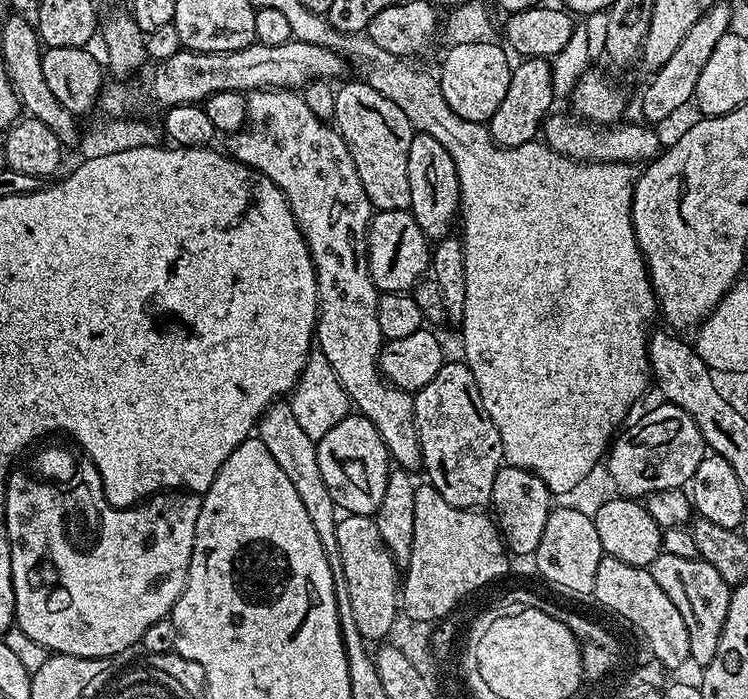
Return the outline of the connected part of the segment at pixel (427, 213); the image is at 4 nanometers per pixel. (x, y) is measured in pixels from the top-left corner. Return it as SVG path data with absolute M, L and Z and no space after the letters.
M416 132L410 142L408 173L412 203L410 211L418 226L429 238L449 235L453 231L452 215L455 217L460 211L460 183L458 170L454 170L454 158L450 158L442 142L430 138L430 134L425 132Z

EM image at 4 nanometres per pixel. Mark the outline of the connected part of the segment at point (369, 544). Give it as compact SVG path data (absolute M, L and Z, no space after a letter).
M341 515L336 521L336 533L338 554L342 554L342 574L346 574L346 591L350 594L358 634L362 634L365 642L387 641L402 604L402 576L396 559L386 550L386 542L382 542L373 517Z

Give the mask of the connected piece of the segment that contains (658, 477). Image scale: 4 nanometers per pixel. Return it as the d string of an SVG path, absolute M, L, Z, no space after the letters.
M660 402L623 432L624 429L611 441L606 464L608 460L608 476L624 498L646 498L652 492L684 488L706 454L706 445L698 426L694 426L694 418L676 404Z

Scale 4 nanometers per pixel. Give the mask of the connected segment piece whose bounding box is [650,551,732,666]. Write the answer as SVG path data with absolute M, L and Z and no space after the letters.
M661 551L658 558L650 565L654 582L666 590L666 598L678 606L678 614L682 614L682 622L686 622L686 634L690 634L690 660L694 665L708 664L718 654L718 642L722 634L722 626L726 622L726 614L730 606L732 588L724 581L722 574L710 566L710 562L699 558L677 558L675 554Z

